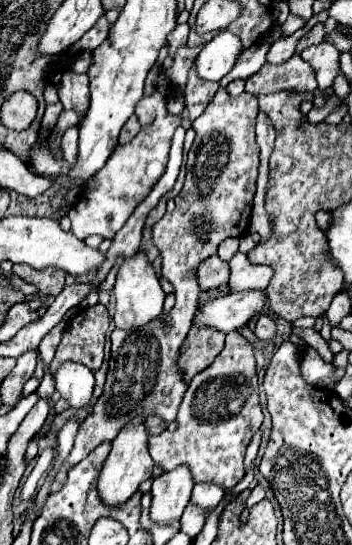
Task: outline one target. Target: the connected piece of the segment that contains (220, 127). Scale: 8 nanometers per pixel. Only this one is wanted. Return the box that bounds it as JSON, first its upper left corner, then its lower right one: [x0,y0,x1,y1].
[51,88,259,492]

